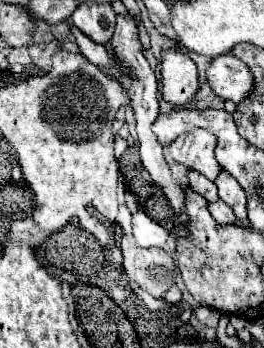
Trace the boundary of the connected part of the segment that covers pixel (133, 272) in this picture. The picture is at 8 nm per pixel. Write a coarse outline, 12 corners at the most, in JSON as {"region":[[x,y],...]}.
{"region":[[120,242],[126,274],[154,298],[174,286],[176,264],[162,248]]}

